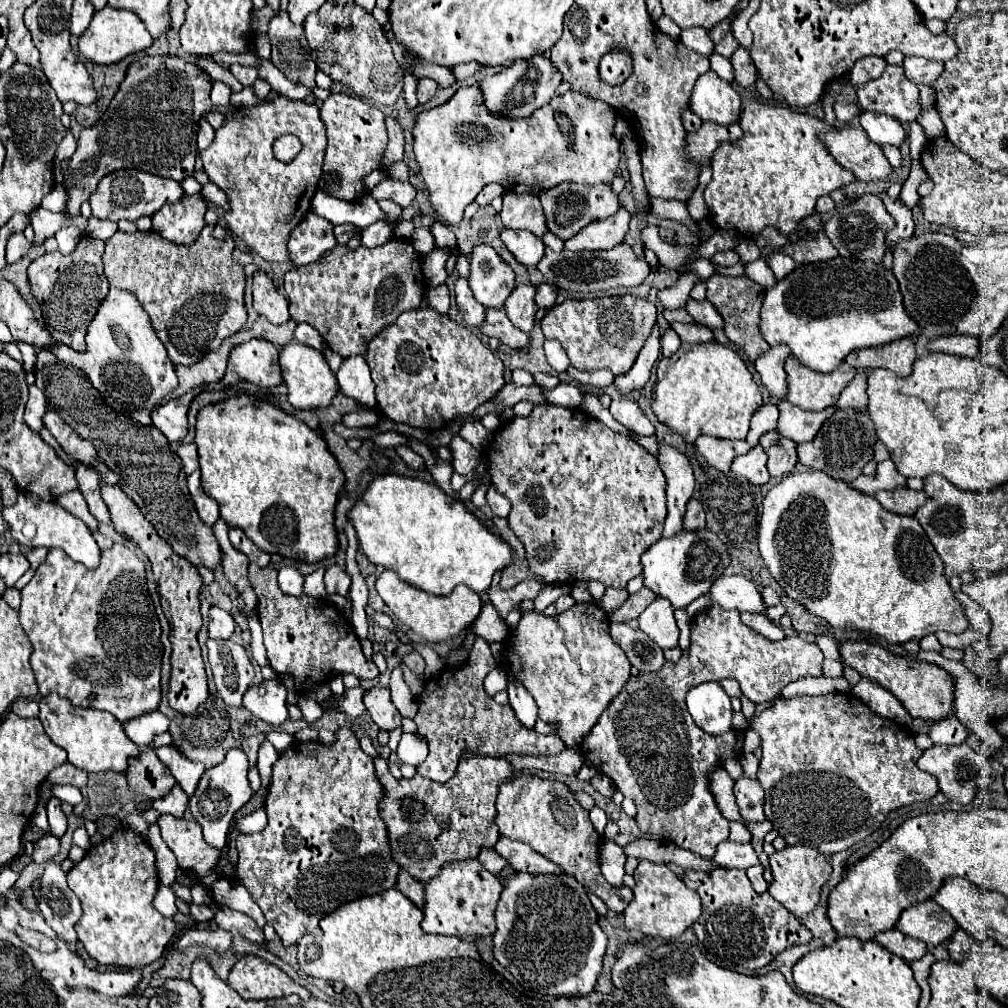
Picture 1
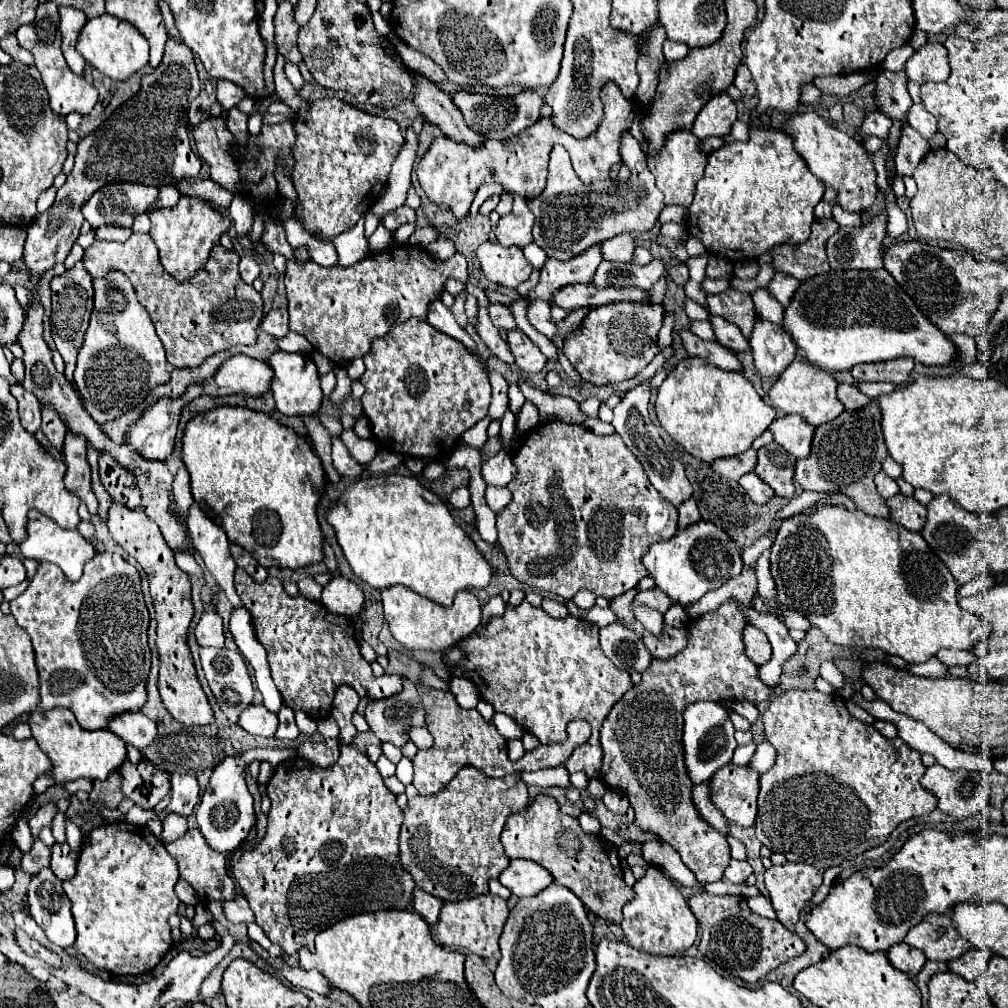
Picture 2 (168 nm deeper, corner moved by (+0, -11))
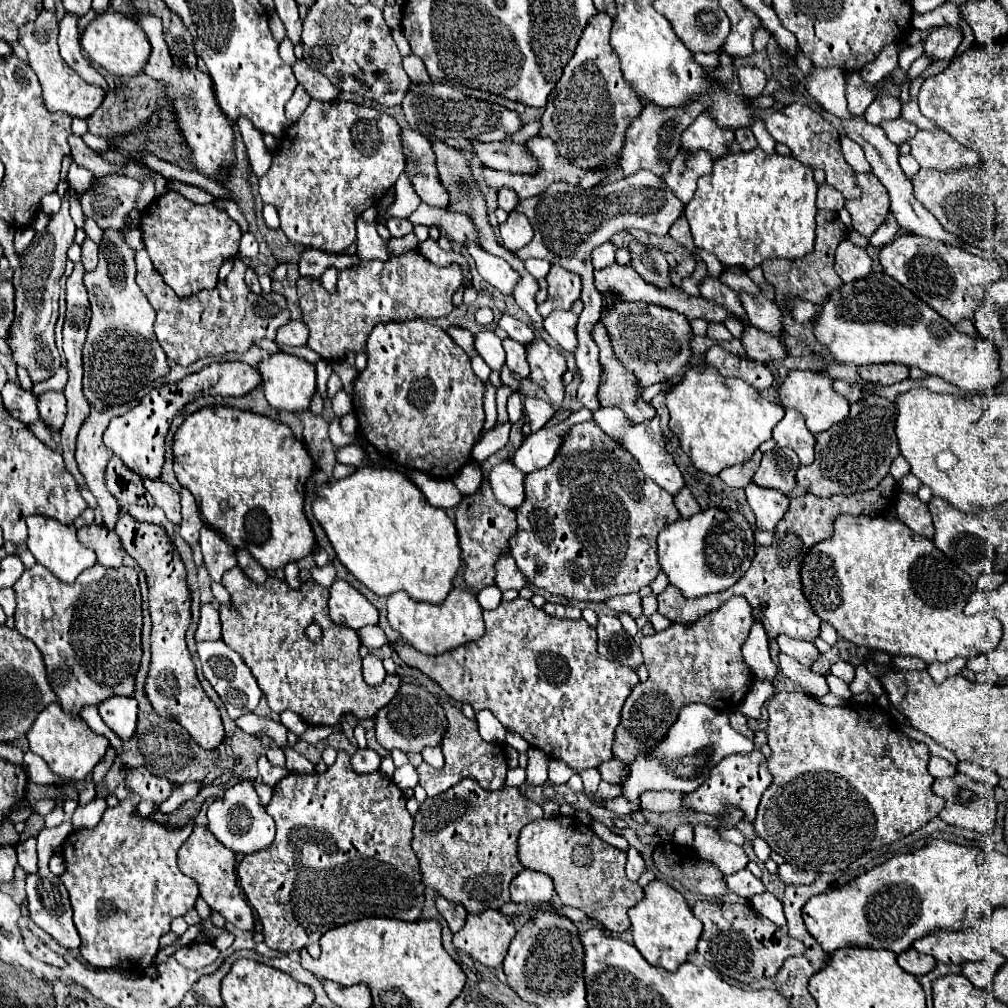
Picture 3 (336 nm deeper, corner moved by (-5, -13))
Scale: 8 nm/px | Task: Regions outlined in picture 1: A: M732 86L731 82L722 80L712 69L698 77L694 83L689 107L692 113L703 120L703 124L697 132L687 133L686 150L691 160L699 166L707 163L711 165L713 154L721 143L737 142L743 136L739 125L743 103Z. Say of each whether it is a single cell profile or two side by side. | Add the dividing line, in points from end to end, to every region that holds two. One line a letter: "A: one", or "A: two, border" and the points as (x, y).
A: two, border (703, 122), (713, 121), (721, 125), (731, 124), (734, 121), (738, 122)

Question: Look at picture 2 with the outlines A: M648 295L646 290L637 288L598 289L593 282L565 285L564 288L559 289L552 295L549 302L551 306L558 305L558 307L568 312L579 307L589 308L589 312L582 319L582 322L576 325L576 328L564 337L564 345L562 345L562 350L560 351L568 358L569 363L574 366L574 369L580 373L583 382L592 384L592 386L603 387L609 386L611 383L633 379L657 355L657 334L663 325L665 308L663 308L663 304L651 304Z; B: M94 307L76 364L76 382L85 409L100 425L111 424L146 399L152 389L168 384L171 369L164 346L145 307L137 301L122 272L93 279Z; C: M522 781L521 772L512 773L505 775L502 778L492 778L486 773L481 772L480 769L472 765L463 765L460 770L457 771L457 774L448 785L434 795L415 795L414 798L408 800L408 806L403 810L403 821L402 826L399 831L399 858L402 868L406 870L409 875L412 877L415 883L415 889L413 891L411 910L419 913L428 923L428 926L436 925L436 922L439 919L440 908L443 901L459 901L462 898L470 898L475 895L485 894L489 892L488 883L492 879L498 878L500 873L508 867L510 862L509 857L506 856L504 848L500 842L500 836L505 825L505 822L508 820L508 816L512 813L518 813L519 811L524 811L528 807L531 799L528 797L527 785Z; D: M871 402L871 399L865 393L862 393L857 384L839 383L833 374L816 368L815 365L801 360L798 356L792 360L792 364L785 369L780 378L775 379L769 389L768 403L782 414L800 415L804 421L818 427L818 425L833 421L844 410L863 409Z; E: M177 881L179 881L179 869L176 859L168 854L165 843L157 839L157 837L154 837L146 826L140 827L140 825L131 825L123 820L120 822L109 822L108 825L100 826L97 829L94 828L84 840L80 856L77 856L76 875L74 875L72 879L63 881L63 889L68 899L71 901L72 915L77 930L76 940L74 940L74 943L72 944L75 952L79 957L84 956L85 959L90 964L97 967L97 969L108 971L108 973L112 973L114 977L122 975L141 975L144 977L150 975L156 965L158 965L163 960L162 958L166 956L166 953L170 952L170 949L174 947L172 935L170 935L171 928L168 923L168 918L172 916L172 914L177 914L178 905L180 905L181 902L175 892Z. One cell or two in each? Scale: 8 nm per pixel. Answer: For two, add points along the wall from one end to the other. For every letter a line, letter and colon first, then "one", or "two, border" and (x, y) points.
A: two, border (648, 302), (623, 300), (589, 308)
B: one
C: two, border (415, 887), (417, 886), (436, 896), (442, 902)
D: two, border (839, 383), (836, 387), (836, 395), (845, 409)
E: one

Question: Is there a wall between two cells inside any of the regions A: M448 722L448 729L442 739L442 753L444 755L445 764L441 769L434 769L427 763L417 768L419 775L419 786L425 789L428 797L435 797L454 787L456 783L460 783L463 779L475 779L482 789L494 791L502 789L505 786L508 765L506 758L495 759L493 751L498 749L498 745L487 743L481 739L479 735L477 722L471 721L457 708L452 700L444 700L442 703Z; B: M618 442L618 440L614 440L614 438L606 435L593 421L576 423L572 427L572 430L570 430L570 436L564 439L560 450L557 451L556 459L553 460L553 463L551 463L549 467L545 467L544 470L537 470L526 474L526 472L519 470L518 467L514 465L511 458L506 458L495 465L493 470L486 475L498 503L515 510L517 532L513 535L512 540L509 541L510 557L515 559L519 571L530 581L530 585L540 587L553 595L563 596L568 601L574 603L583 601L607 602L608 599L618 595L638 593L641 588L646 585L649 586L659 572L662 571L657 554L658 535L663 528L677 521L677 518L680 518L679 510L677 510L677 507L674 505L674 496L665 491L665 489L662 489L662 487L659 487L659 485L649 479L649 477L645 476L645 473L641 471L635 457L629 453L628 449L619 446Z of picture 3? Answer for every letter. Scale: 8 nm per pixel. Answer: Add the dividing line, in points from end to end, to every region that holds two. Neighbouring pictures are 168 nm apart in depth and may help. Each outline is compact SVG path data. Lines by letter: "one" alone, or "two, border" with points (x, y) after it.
A: one
B: two, border (526, 474), (524, 477), (525, 496), (521, 506), (515, 510)

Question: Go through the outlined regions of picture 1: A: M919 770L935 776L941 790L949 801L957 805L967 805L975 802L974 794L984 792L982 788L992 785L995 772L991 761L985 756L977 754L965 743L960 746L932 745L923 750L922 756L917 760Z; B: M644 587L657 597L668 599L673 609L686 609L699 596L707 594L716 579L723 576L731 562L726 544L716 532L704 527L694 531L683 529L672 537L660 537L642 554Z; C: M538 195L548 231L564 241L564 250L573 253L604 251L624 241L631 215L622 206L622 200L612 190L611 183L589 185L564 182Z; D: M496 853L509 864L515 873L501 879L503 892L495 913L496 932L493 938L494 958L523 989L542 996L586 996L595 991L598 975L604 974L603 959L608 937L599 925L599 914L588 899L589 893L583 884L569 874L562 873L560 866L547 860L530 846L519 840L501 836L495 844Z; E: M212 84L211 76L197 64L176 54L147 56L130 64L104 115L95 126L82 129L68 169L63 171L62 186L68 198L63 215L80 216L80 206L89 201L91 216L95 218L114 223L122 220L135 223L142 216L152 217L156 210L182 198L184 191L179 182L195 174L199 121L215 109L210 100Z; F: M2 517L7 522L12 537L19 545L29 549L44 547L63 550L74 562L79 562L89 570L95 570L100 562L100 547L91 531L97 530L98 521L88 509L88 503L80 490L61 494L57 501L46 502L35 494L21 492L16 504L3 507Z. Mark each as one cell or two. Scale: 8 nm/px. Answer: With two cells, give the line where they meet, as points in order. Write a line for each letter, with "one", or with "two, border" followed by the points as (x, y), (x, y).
A: one
B: one
C: two, border (622, 207), (603, 219), (588, 223), (572, 237), (564, 241)
D: two, border (515, 872), (522, 871), (534, 874), (561, 873)
E: two, border (178, 182), (148, 171), (120, 168), (107, 173), (97, 183), (89, 195), (89, 200)
F: two, border (56, 502), (78, 516), (90, 531)

